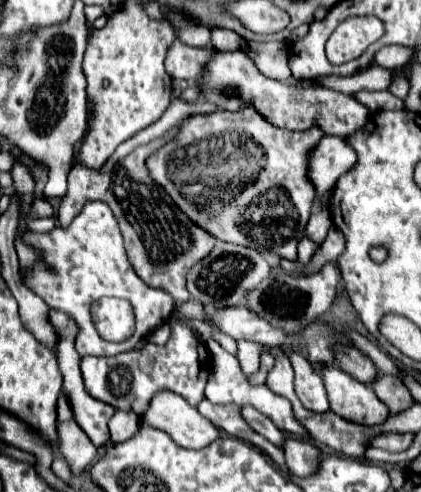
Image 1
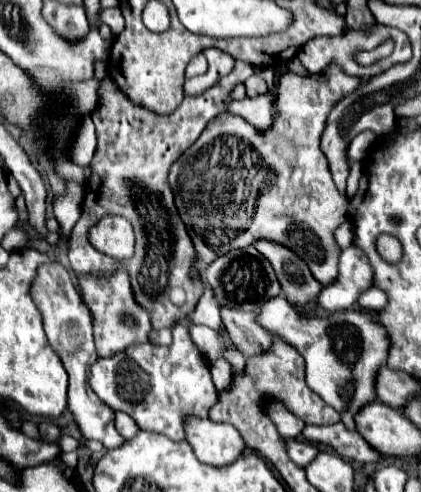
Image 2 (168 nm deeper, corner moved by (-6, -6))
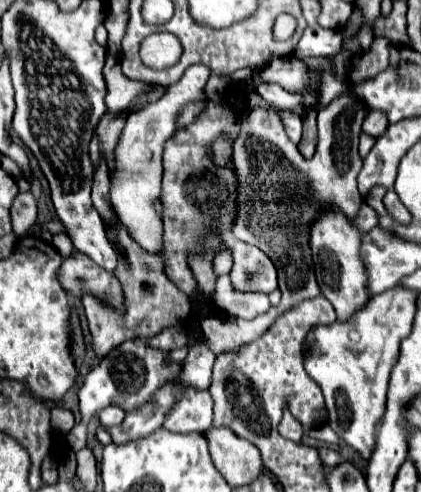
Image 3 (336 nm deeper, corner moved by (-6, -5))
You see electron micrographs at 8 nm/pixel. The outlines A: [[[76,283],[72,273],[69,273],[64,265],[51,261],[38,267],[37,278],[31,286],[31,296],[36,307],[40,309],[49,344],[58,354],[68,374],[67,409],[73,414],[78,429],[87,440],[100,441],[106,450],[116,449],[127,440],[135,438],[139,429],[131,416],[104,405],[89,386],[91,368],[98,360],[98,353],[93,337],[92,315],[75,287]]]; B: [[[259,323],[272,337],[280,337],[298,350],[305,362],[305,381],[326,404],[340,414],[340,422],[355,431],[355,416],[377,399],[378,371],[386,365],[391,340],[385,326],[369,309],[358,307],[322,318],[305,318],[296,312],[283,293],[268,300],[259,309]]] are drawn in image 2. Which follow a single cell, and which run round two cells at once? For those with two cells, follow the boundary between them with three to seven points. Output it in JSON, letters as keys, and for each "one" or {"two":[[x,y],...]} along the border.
{"A":{"two":[[115,411],[114,427],[126,440]]},"B":"one"}

